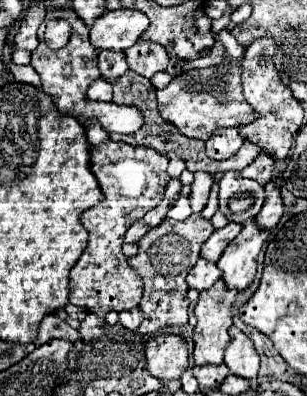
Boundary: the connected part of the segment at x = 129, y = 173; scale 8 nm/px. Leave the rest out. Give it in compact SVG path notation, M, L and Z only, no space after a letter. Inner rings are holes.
M110 140L92 148L90 156L92 172L104 192L104 200L80 216L80 222L90 234L90 242L70 272L70 304L82 306L104 318L110 310L122 312L140 304L144 284L126 264L126 256L122 254L124 234L162 200L170 178L166 174L168 158L146 146L130 146L126 142Z

